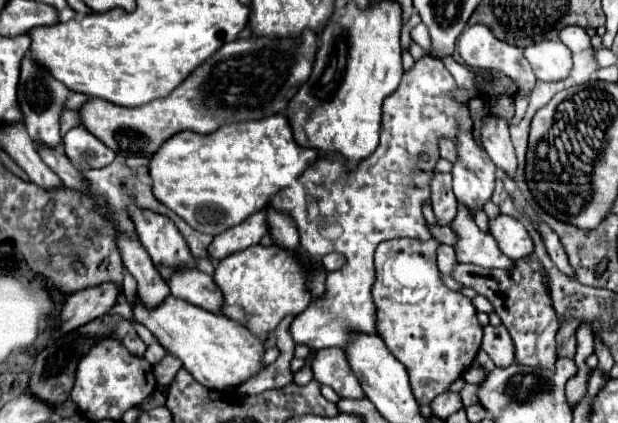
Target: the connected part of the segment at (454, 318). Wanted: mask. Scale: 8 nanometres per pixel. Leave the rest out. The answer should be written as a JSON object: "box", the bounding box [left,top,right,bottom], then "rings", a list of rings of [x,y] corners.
{"box":[371,239,483,405],"rings":[[[391,239],[375,251],[377,277],[371,289],[377,307],[375,329],[389,351],[405,365],[419,405],[429,405],[469,369],[483,337],[471,299],[441,283],[437,247],[439,243],[433,239]]]}

